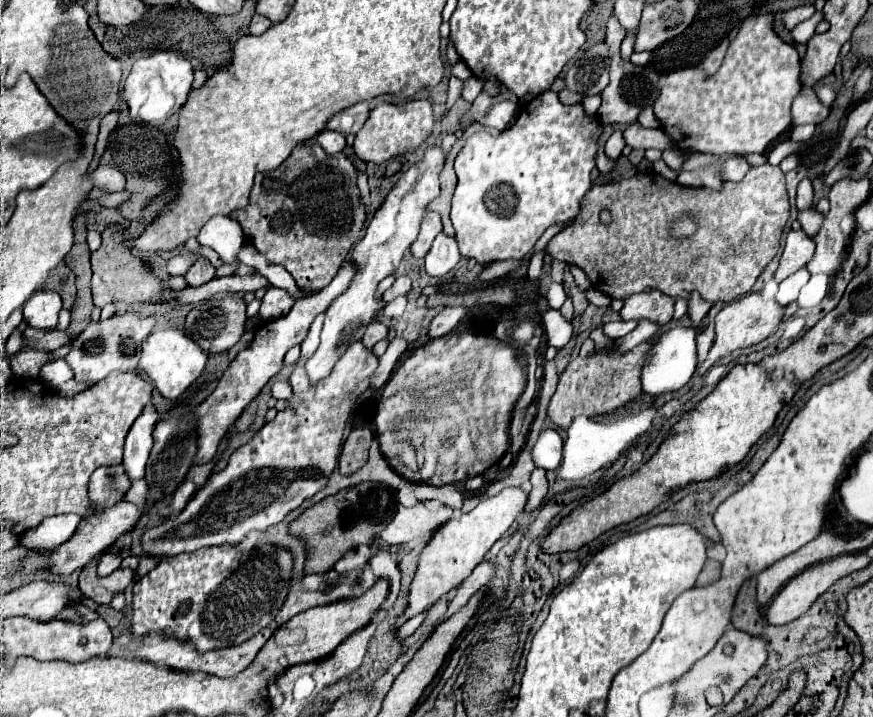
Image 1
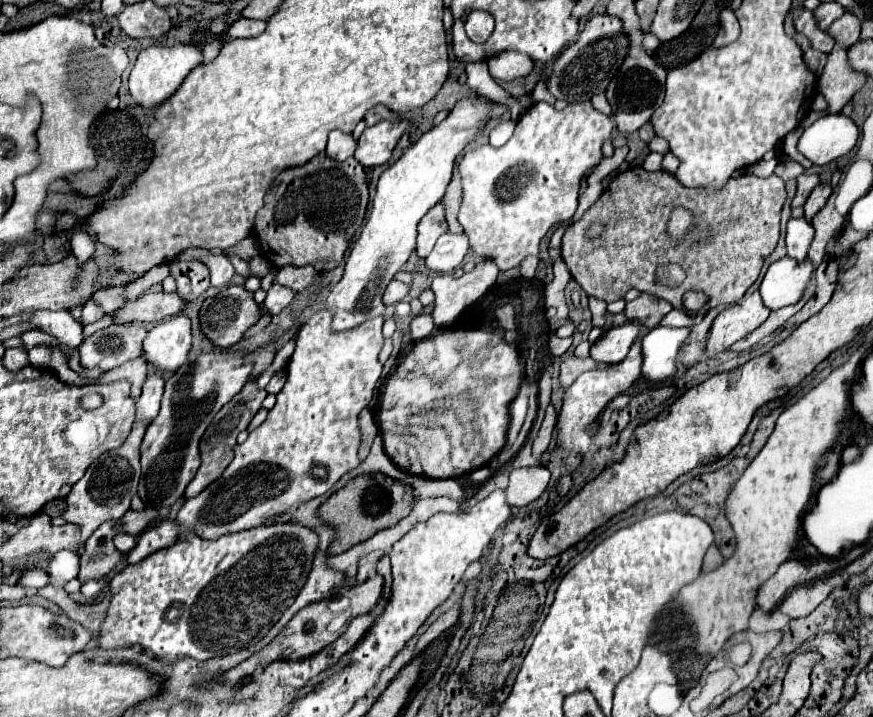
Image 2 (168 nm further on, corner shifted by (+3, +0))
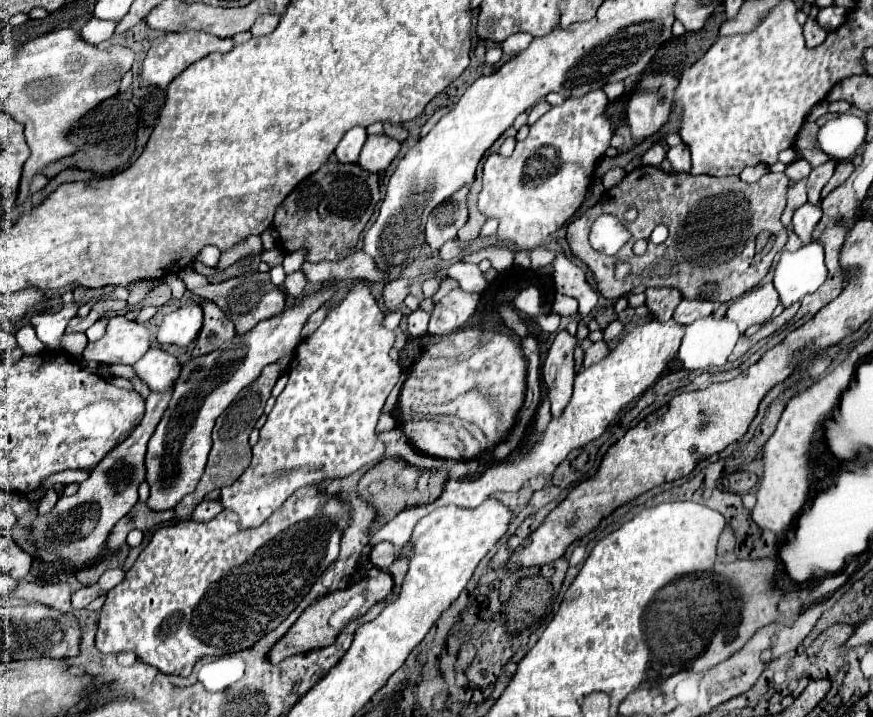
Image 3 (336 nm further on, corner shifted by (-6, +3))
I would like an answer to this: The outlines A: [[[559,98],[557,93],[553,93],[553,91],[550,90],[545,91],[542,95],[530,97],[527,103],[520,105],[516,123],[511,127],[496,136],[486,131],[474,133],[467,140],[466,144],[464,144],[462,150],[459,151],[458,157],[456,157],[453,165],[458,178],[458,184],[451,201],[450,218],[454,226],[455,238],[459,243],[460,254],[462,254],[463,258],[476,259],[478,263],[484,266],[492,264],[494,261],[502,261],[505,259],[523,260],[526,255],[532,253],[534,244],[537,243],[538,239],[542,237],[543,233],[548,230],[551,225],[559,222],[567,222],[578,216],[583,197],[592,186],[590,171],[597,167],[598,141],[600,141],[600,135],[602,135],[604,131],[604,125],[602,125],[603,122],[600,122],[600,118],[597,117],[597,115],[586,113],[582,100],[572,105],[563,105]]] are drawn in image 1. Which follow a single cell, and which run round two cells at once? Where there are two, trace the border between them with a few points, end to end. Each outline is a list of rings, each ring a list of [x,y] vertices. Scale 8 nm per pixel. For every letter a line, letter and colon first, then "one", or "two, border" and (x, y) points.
A: one

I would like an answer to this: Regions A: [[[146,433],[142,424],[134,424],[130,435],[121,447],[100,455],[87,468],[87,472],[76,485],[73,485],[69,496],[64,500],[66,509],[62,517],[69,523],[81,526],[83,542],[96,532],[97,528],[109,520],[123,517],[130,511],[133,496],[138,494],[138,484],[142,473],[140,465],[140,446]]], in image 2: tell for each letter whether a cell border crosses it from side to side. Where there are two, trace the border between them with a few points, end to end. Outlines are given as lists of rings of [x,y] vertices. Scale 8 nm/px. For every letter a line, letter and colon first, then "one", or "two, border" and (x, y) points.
A: one

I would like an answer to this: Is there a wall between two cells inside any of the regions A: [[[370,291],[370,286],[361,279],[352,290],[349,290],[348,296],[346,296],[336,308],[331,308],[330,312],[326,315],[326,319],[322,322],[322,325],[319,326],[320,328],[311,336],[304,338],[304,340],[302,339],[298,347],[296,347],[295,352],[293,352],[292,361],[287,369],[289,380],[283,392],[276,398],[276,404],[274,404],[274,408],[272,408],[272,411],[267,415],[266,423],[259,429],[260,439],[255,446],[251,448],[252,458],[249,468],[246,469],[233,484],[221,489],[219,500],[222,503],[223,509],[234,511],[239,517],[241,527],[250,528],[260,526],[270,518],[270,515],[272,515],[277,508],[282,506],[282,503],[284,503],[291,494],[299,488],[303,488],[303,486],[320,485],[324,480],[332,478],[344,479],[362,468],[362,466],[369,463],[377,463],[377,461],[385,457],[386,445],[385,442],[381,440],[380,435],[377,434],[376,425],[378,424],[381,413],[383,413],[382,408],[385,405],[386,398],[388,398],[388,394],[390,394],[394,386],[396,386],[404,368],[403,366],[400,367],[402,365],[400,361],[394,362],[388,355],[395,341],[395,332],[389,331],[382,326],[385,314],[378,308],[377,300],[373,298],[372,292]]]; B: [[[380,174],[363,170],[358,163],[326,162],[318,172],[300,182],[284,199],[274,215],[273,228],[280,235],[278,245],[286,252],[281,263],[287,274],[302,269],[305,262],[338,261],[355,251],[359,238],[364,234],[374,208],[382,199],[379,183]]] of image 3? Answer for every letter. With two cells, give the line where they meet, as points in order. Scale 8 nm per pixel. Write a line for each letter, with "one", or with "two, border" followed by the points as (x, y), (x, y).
A: one
B: two, border (286, 253), (302, 248), (306, 252), (305, 258), (307, 260)

